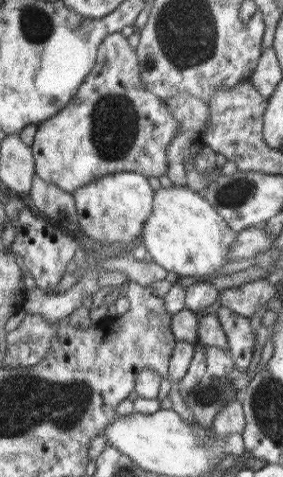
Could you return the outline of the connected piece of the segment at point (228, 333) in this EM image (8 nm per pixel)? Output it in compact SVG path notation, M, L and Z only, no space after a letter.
M221 304L217 308L215 316L217 316L219 324L223 326L223 332L225 332L225 338L227 338L227 352L233 356L235 368L239 372L247 370L247 366L253 358L251 350L253 350L253 344L255 344L251 320L247 320L239 314L233 314L233 310L229 310Z

